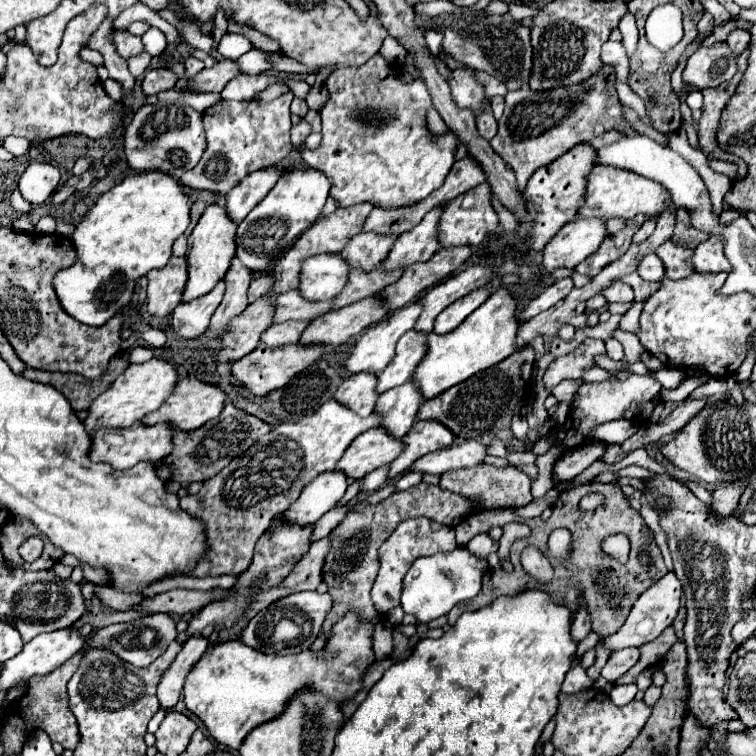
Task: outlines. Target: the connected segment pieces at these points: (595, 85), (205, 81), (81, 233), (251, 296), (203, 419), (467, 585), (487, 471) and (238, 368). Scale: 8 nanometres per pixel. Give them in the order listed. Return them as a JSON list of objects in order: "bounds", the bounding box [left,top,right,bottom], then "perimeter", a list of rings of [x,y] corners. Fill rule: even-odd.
[{"bounds":[490,70,624,190],"perimeter":[[[608,70],[606,74],[598,72],[582,84],[568,88],[560,86],[550,92],[536,92],[530,88],[508,92],[506,108],[498,122],[498,134],[490,140],[490,146],[514,170],[516,188],[522,190],[538,168],[554,162],[576,144],[612,130],[620,120],[624,120],[624,116],[614,88],[614,70]]]},{"bounds":[190,60,242,92],"perimeter":[[[220,60],[216,66],[212,68],[204,68],[202,72],[198,72],[190,84],[200,90],[200,92],[222,92],[224,86],[236,78],[238,74],[242,74],[238,62],[234,60]]]},{"bounds":[52,172,190,326],"perimeter":[[[146,172],[146,174],[130,174],[118,186],[104,192],[98,202],[88,210],[84,224],[76,224],[70,238],[74,242],[78,260],[70,268],[62,268],[56,272],[52,286],[56,296],[60,298],[60,306],[72,318],[86,326],[102,326],[106,324],[116,312],[120,312],[126,304],[130,304],[132,296],[124,296],[124,280],[136,282],[146,276],[154,268],[164,268],[172,256],[174,240],[184,234],[190,224],[190,204],[188,196],[182,192],[178,180],[164,172]],[[120,272],[122,280],[110,280],[112,274]]]},{"bounds":[248,274,272,302],"perimeter":[[[262,274],[262,276],[254,278],[254,280],[250,282],[250,288],[248,288],[248,302],[254,302],[254,300],[258,300],[260,296],[268,294],[270,290],[272,290],[272,276],[268,276],[268,274]]]},{"bounds":[142,378,226,432],"perimeter":[[[180,378],[180,380],[176,382],[176,392],[172,392],[172,396],[168,396],[168,400],[166,400],[156,412],[150,412],[148,416],[144,416],[142,424],[154,426],[154,424],[158,424],[158,422],[166,422],[166,424],[170,424],[174,430],[190,432],[190,430],[200,428],[200,426],[206,424],[208,420],[216,418],[216,416],[222,412],[224,400],[226,400],[226,394],[224,394],[218,386],[204,384],[204,382],[196,380],[196,378]]]},{"bounds":[402,546,488,622],"perimeter":[[[458,546],[452,552],[440,552],[434,556],[418,558],[408,574],[404,576],[402,588],[402,608],[406,614],[418,618],[418,622],[430,622],[448,614],[458,602],[470,600],[480,592],[482,576],[488,570],[488,560],[480,560],[480,556],[468,554],[468,550]]]},{"bounds":[440,464,532,508],"perimeter":[[[480,464],[474,468],[464,468],[464,470],[448,470],[442,474],[440,488],[458,492],[462,496],[480,496],[484,508],[506,508],[506,506],[526,506],[532,496],[530,496],[530,478],[518,470],[516,466],[506,466],[506,468],[496,468],[490,464]]]},{"bounds":[230,344,324,396],"perimeter":[[[258,344],[258,348],[254,352],[250,352],[248,356],[232,362],[230,372],[232,376],[254,396],[266,396],[272,390],[282,388],[284,384],[288,384],[298,372],[302,372],[304,368],[308,368],[314,360],[318,360],[322,356],[324,348],[322,346],[300,346],[300,344],[290,344],[290,346],[282,346],[282,348],[268,348],[264,344]]]}]

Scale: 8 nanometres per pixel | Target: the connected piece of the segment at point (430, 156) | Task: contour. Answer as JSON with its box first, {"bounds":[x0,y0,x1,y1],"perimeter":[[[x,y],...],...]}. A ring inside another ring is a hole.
{"bounds":[302,54,458,208],"perimeter":[[[374,54],[360,68],[334,70],[326,86],[330,100],[320,110],[322,142],[316,150],[304,148],[302,160],[326,172],[338,208],[362,202],[372,202],[374,208],[402,208],[440,188],[454,164],[458,138],[452,132],[436,136],[428,130],[426,110],[432,100],[422,80],[402,84],[396,68]]]}

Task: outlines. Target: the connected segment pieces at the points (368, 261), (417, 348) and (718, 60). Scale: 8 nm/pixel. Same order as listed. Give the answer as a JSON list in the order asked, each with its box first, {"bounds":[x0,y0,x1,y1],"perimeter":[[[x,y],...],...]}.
[{"bounds":[340,232,396,272],"perimeter":[[[360,232],[346,244],[346,250],[342,250],[340,254],[344,256],[344,260],[348,260],[350,268],[370,272],[388,256],[394,240],[396,236]]]},{"bounds":[376,330,428,392],"perimeter":[[[416,330],[406,332],[396,346],[396,356],[388,362],[384,372],[378,372],[378,384],[376,392],[386,392],[394,386],[400,386],[412,378],[412,370],[418,366],[418,362],[426,354],[426,340],[428,334],[420,334]]]},{"bounds":[682,42,736,90],"perimeter":[[[718,42],[710,48],[698,48],[696,54],[688,58],[682,80],[696,90],[714,88],[716,84],[724,84],[736,74],[736,56],[728,48],[726,42]]]}]

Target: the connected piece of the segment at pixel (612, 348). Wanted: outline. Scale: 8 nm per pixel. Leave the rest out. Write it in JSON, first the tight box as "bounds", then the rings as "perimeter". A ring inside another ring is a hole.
{"bounds":[605,338,624,361],"perimeter":[[[610,338],[605,341],[606,353],[609,358],[614,361],[620,361],[624,357],[623,346],[615,338]]]}

